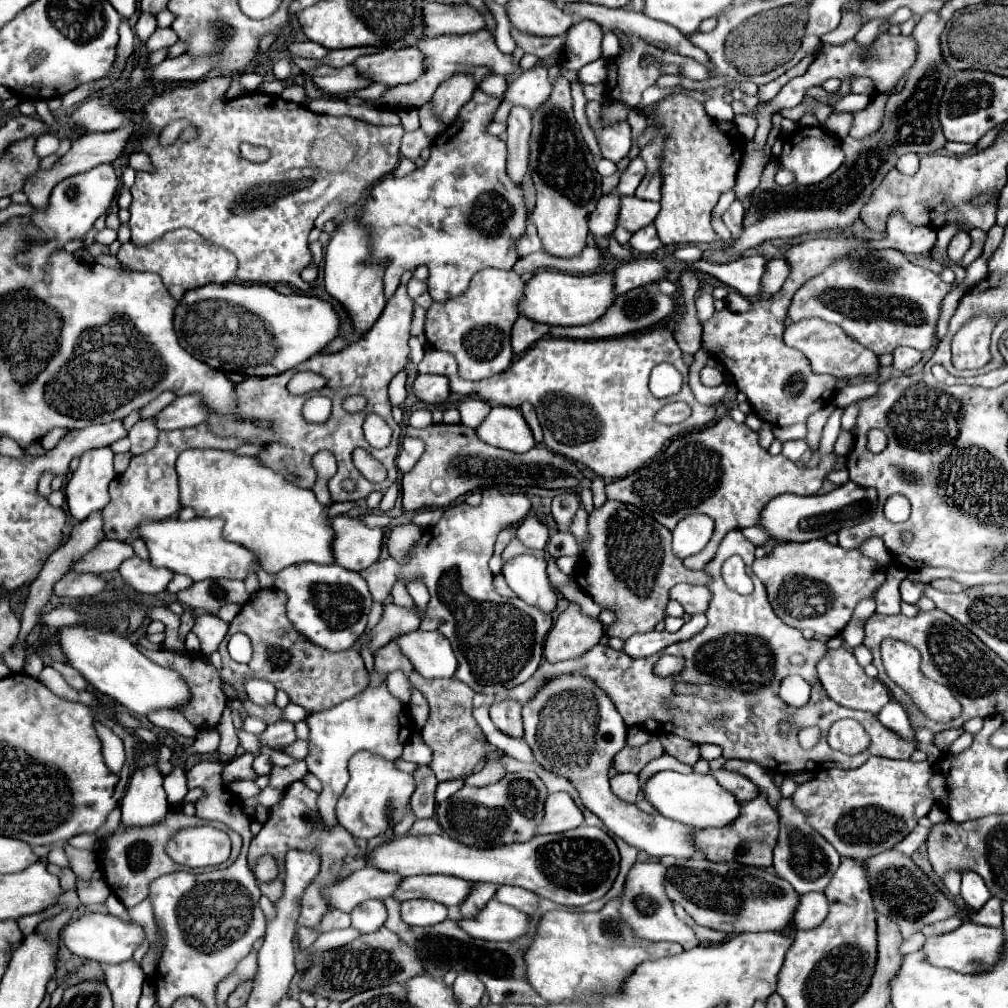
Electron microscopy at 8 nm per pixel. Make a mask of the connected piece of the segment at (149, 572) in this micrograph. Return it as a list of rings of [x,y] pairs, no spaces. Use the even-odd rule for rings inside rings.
[[[129,557],[119,565],[119,573],[127,585],[131,585],[139,593],[157,595],[165,591],[173,573],[169,569],[151,569],[149,561],[141,561],[139,557]]]

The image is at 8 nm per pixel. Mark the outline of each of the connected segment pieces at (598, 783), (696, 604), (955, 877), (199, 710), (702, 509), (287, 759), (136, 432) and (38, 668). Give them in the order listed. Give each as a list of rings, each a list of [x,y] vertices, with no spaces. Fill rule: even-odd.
[[[579,673],[551,679],[531,703],[523,705],[525,741],[531,747],[535,761],[573,783],[581,803],[595,813],[605,827],[625,843],[645,851],[647,855],[661,857],[693,857],[697,851],[691,845],[691,827],[671,821],[661,815],[647,815],[635,805],[619,801],[609,789],[609,769],[613,757],[625,747],[627,727],[611,705],[611,699]]]
[[[675,585],[669,593],[671,599],[679,601],[685,609],[685,613],[693,615],[693,613],[705,613],[707,605],[709,605],[709,589],[701,587],[701,585]]]
[[[949,873],[943,881],[945,881],[945,887],[951,897],[957,897],[960,894],[961,875],[959,873]]]
[[[139,645],[139,649],[141,649],[153,663],[181,673],[181,677],[185,679],[187,687],[191,689],[191,691],[189,691],[189,693],[191,693],[191,697],[189,697],[191,701],[183,703],[181,709],[179,709],[179,713],[183,713],[183,717],[185,717],[193,727],[197,727],[199,731],[207,731],[207,729],[213,729],[213,727],[219,725],[221,713],[223,713],[223,709],[225,709],[227,699],[225,699],[225,695],[223,695],[223,691],[221,691],[221,687],[219,687],[221,679],[219,679],[219,673],[217,673],[215,667],[211,667],[209,663],[205,663],[205,659],[203,659],[199,653],[195,653],[195,655],[191,655],[191,653],[179,655],[179,653],[167,653],[165,649],[147,651],[147,649],[143,649],[141,645]]]
[[[729,415],[721,417],[707,429],[687,433],[675,439],[665,453],[659,453],[645,467],[633,475],[607,483],[605,493],[611,501],[631,503],[655,517],[667,529],[673,529],[679,519],[689,513],[705,513],[713,519],[715,528],[712,538],[700,553],[683,560],[686,567],[702,570],[715,555],[725,533],[739,527],[757,525],[757,517],[763,505],[781,493],[813,495],[819,491],[825,475],[833,469],[839,455],[823,455],[817,467],[797,467],[783,455],[769,455],[759,445],[759,437],[747,425],[733,421]],[[717,487],[717,489],[715,489]]]
[[[263,747],[259,753],[268,754],[274,765],[286,767],[292,765],[295,762],[295,759],[290,755],[284,752],[275,751],[269,747]]]
[[[145,419],[145,421],[137,421],[133,425],[133,429],[129,431],[129,439],[131,439],[131,453],[133,455],[141,455],[145,451],[149,451],[155,441],[157,441],[159,429],[155,429],[153,419]]]
[[[31,655],[31,657],[27,659],[27,663],[25,663],[25,673],[37,679],[39,673],[43,671],[43,667],[45,667],[45,663],[41,661],[41,657],[39,657],[39,655]]]

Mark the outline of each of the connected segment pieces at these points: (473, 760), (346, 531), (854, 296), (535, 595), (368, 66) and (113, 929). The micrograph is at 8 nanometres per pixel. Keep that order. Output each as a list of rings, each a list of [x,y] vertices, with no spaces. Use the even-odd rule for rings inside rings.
[[[411,673],[409,681],[423,693],[429,703],[429,719],[419,733],[433,751],[429,767],[433,769],[435,777],[439,781],[449,781],[471,775],[473,767],[483,761],[489,751],[495,751],[495,747],[487,743],[481,727],[471,715],[471,689],[455,679],[423,679],[417,673]]]
[[[347,515],[333,517],[329,525],[335,531],[333,549],[331,549],[335,565],[361,573],[379,559],[383,529],[379,527],[369,529],[359,519],[351,519]]]
[[[859,247],[847,257],[837,257],[827,269],[819,275],[811,277],[793,297],[789,307],[789,319],[799,321],[805,317],[819,317],[823,321],[839,325],[851,339],[865,345],[873,353],[893,353],[895,347],[907,345],[917,351],[927,351],[931,347],[931,339],[935,333],[935,325],[939,319],[939,305],[943,297],[949,293],[951,285],[943,283],[939,275],[929,269],[913,265],[901,251],[897,249],[867,249]]]
[[[531,553],[511,557],[503,565],[503,577],[519,599],[543,609],[545,613],[555,609],[557,593],[547,579],[545,559],[539,559]]]
[[[381,49],[375,55],[363,55],[353,63],[363,77],[371,83],[383,83],[395,87],[399,83],[415,81],[423,73],[423,55],[413,49]]]
[[[83,915],[77,921],[71,921],[61,929],[61,943],[75,955],[85,957],[85,959],[95,959],[95,961],[107,961],[107,963],[121,963],[127,961],[135,947],[141,943],[145,937],[141,925],[137,923],[125,923],[113,915]]]

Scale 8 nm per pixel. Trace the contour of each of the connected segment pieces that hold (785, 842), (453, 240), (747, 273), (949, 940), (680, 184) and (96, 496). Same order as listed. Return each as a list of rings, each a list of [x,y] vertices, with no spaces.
[[[781,797],[777,805],[777,813],[779,813],[779,839],[773,849],[775,873],[781,879],[789,881],[799,895],[805,895],[811,891],[823,891],[839,867],[839,861],[841,861],[839,853],[829,841],[825,841],[825,837],[821,837],[809,825],[805,813],[801,813],[789,797]]]
[[[475,89],[473,97],[459,111],[459,117],[447,127],[441,137],[433,141],[431,157],[423,167],[401,179],[393,179],[391,175],[387,175],[365,197],[359,221],[369,231],[371,261],[387,261],[383,275],[385,297],[391,297],[391,293],[395,293],[401,275],[407,269],[427,265],[429,295],[433,301],[443,303],[463,295],[477,271],[485,267],[511,269],[519,259],[515,253],[515,241],[523,235],[525,229],[523,191],[505,173],[505,143],[499,137],[487,133],[487,125],[493,121],[499,103],[501,97],[487,95],[481,89]]]
[[[753,255],[753,257],[741,257],[741,259],[725,263],[725,265],[713,265],[705,259],[699,259],[699,261],[691,263],[691,267],[695,271],[707,273],[707,275],[719,279],[727,287],[737,289],[743,297],[753,297],[753,295],[759,295],[759,281],[761,281],[765,263],[767,263],[765,257]]]
[[[963,923],[955,931],[937,935],[937,937],[927,937],[923,945],[925,959],[935,965],[935,967],[949,967],[959,973],[985,973],[999,961],[999,949],[1003,947],[1003,931],[995,927],[985,927],[977,923]]]
[[[673,95],[659,101],[651,117],[663,125],[653,133],[639,139],[639,145],[647,145],[653,137],[665,137],[663,157],[663,197],[661,211],[655,219],[655,229],[663,245],[711,245],[719,243],[719,235],[711,229],[711,209],[723,191],[735,185],[735,175],[743,155],[743,137],[737,127],[727,121],[711,119],[703,103],[685,95]]]
[[[109,447],[85,453],[65,485],[65,501],[71,517],[83,521],[91,511],[103,509],[109,501],[107,485],[113,477],[113,451]]]

